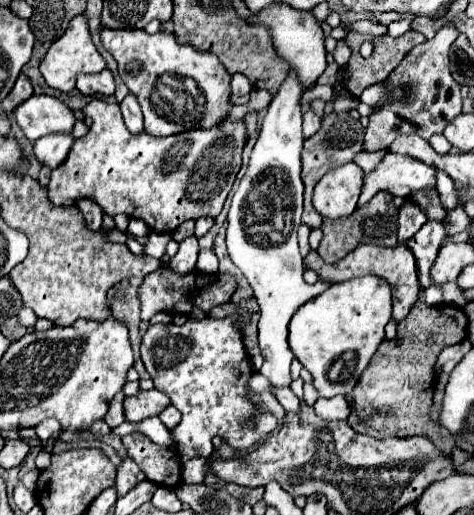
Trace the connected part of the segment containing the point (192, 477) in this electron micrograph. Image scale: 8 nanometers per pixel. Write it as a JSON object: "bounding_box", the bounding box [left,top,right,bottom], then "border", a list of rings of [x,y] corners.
{"bounding_box":[183,457,207,483],"border":[[[195,457],[191,461],[187,461],[183,465],[183,483],[203,483],[203,479],[207,477],[207,459]]]}

